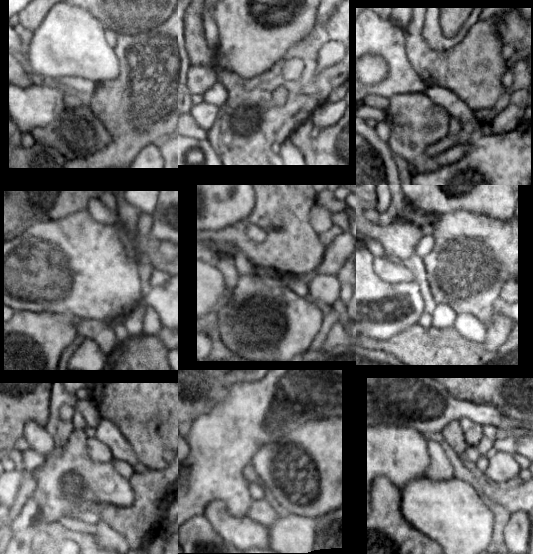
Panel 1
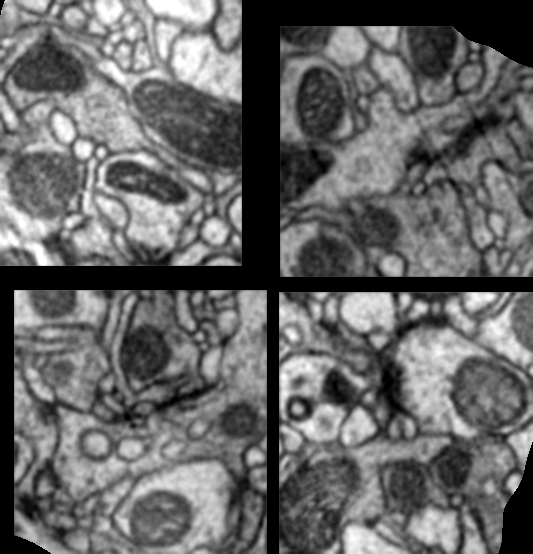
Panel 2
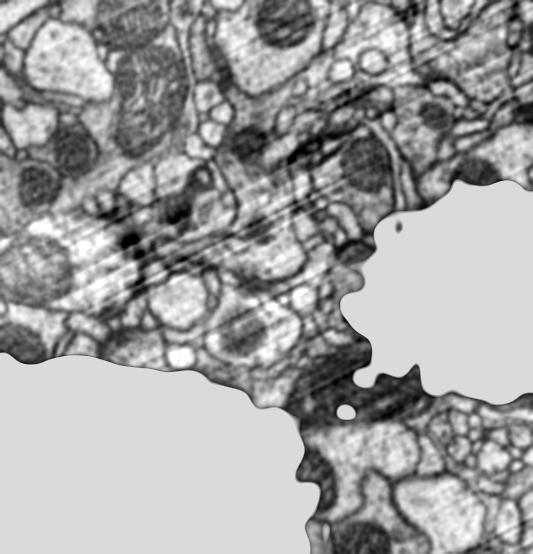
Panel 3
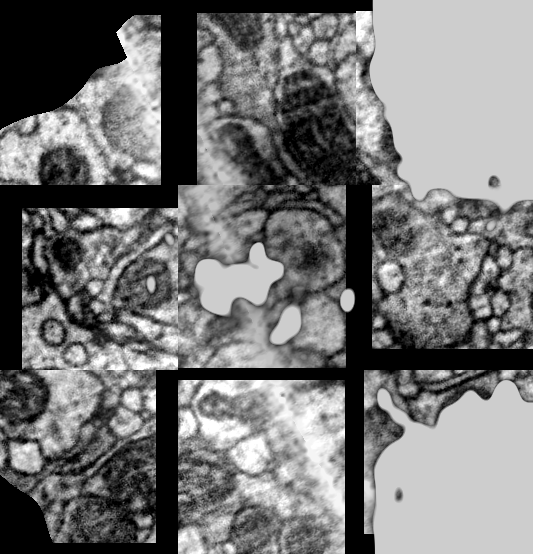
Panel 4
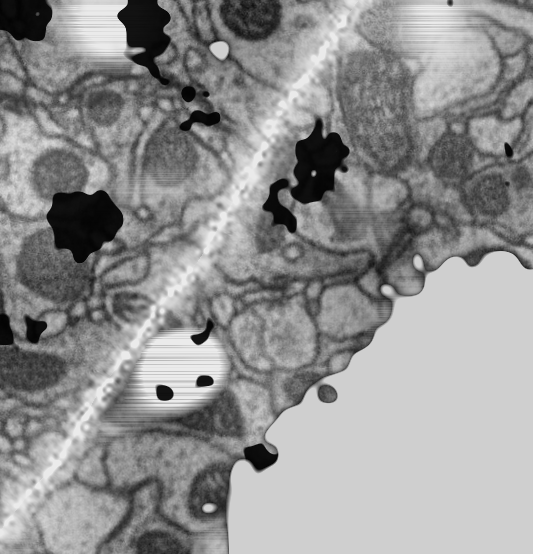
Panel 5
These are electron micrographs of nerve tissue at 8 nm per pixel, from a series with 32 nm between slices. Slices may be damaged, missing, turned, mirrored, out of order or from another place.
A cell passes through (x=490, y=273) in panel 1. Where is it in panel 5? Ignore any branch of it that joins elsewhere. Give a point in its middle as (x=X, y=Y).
(x=37, y=265)

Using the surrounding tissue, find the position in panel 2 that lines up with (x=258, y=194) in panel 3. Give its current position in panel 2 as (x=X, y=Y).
(x=254, y=369)

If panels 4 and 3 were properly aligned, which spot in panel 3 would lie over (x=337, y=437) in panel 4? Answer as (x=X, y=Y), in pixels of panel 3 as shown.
(x=84, y=270)

